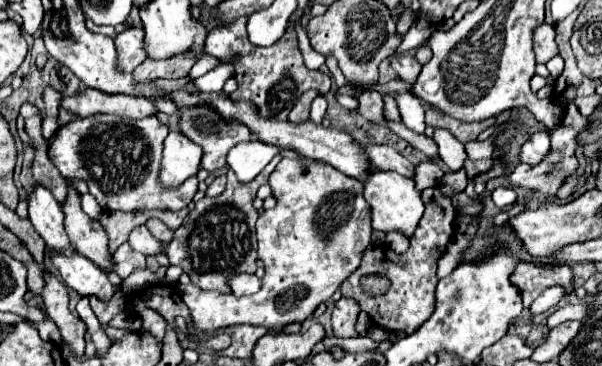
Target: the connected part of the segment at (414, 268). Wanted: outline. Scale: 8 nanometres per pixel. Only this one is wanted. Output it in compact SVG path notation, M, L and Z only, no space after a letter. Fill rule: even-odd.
M438 186L426 188L422 192L422 198L426 204L426 212L416 228L416 236L410 240L408 252L394 254L386 248L368 248L364 252L360 268L354 274L350 274L340 286L342 296L358 300L360 308L372 318L372 322L376 322L376 326L382 326L386 332L404 332L410 336L420 328L420 324L424 324L432 316L432 312L436 308L436 298L434 298L434 290L438 284L436 262L444 254L446 244L456 230L458 212L456 212L452 200L442 196ZM370 274L388 278L390 280L388 292L384 292L380 296L366 294L360 288L360 280Z

